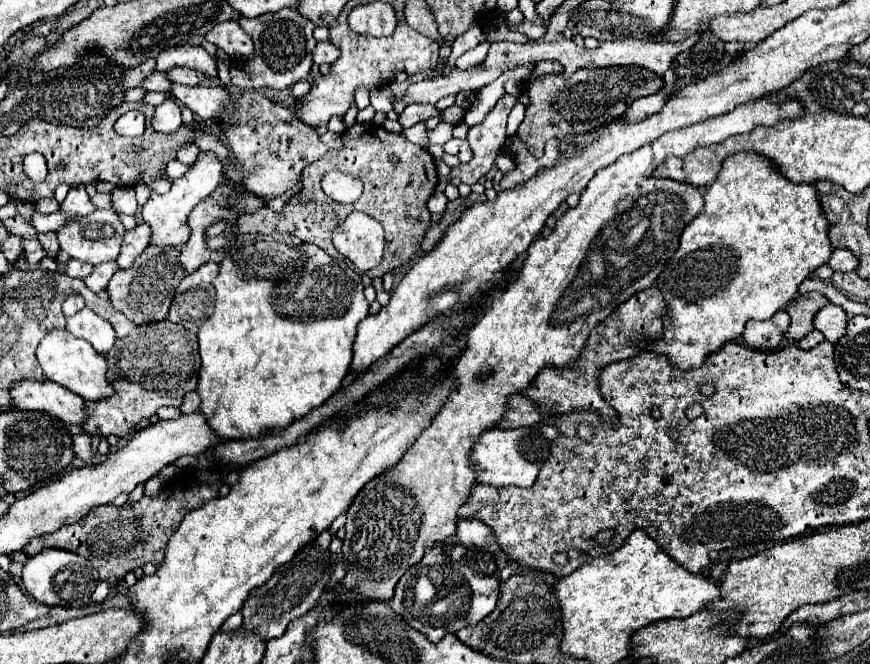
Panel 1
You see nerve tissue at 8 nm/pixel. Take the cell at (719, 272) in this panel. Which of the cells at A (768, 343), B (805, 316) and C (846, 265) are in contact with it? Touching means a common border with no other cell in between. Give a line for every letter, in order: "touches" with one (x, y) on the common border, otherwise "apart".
A: touches (760, 319)
B: touches (791, 302)
C: touches (830, 256)

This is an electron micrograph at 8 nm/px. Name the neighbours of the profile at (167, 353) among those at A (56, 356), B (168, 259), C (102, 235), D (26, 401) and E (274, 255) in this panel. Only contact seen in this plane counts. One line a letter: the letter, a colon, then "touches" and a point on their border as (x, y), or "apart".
A: touches (107, 380)
B: touches (151, 322)
C: apart
D: touches (89, 413)
E: touches (200, 360)

